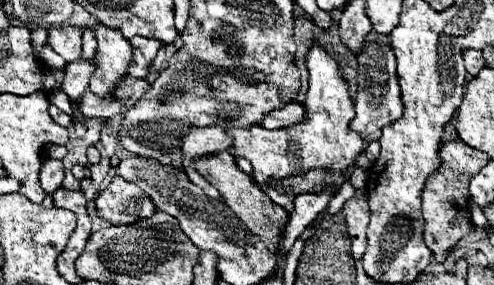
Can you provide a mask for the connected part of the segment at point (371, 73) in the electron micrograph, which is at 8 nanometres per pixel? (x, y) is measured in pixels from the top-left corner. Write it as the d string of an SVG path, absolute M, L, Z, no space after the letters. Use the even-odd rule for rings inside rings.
M371 30L367 34L367 40L363 44L363 50L359 52L359 74L357 84L359 92L355 96L355 118L351 120L351 128L367 142L381 138L381 128L389 122L395 122L401 116L403 102L401 102L401 90L399 80L395 72L395 54L391 48L391 36L389 34L377 34Z

